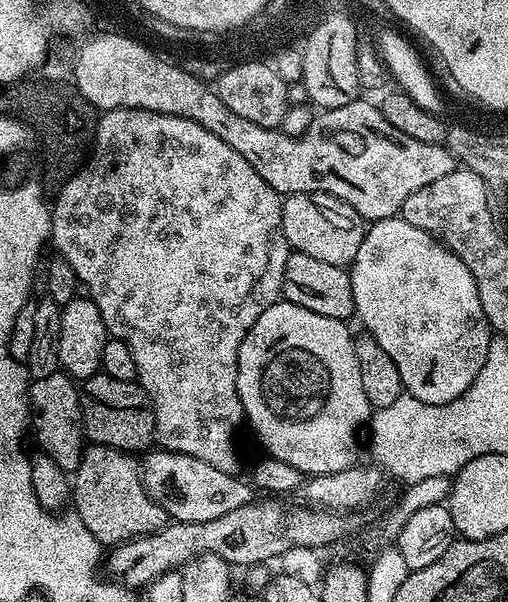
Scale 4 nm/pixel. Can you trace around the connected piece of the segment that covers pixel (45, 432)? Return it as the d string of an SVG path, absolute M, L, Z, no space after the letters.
M62 371L32 380L29 385L29 425L33 433L35 429L38 448L68 475L74 474L85 448L80 392L80 386Z

